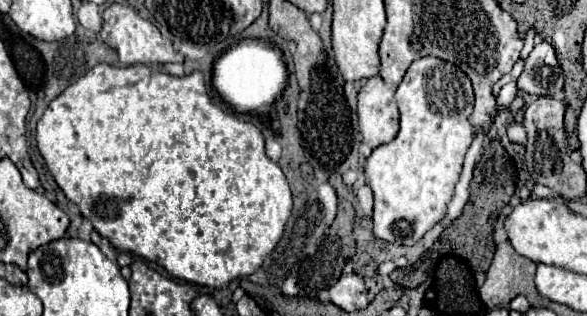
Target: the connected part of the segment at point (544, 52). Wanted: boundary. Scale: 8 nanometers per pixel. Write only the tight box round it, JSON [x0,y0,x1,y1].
[517,41,563,95]

